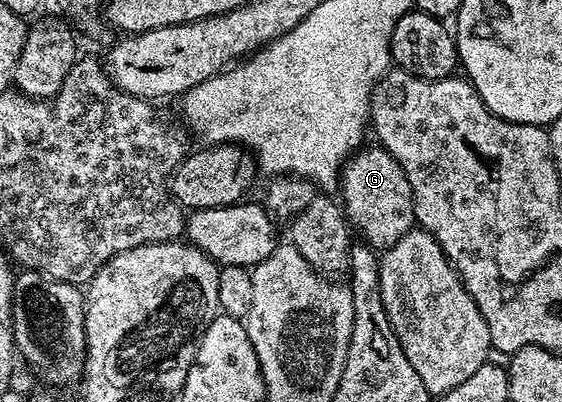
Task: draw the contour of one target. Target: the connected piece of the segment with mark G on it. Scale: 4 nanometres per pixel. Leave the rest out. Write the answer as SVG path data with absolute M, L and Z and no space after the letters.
M362 147L345 163L339 178L340 204L352 228L362 233L364 244L384 251L414 228L413 192L407 175L386 149Z

